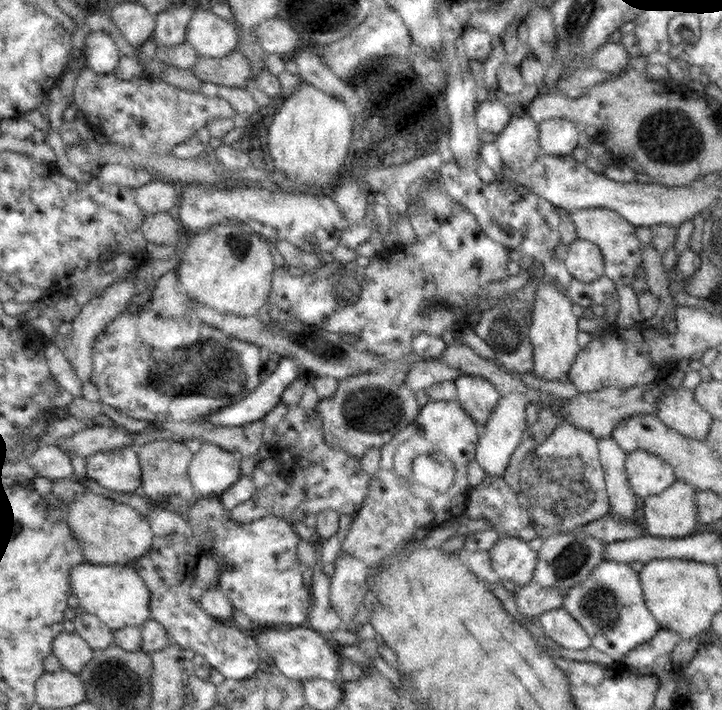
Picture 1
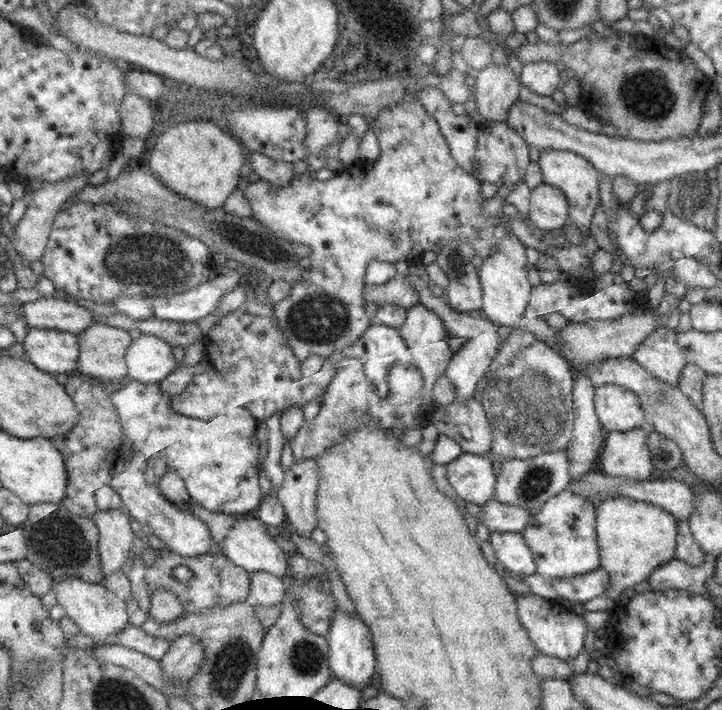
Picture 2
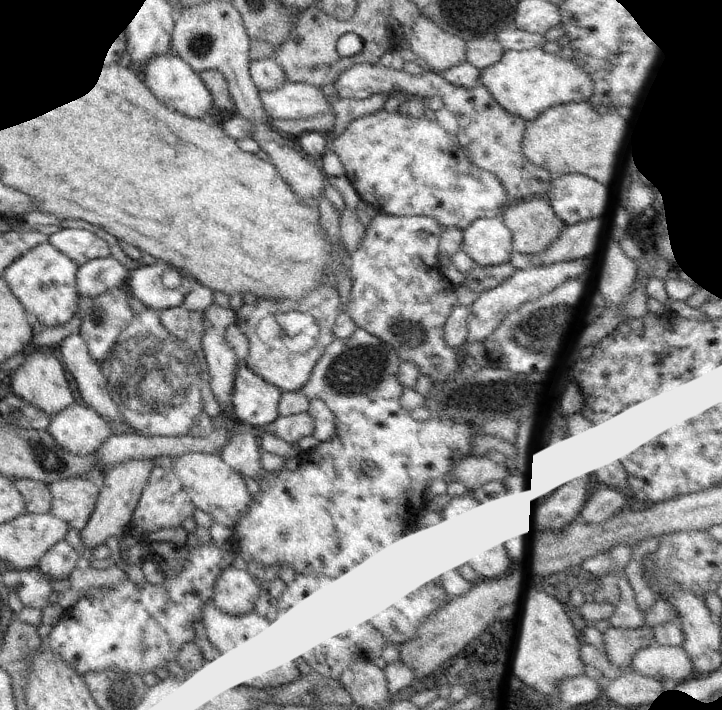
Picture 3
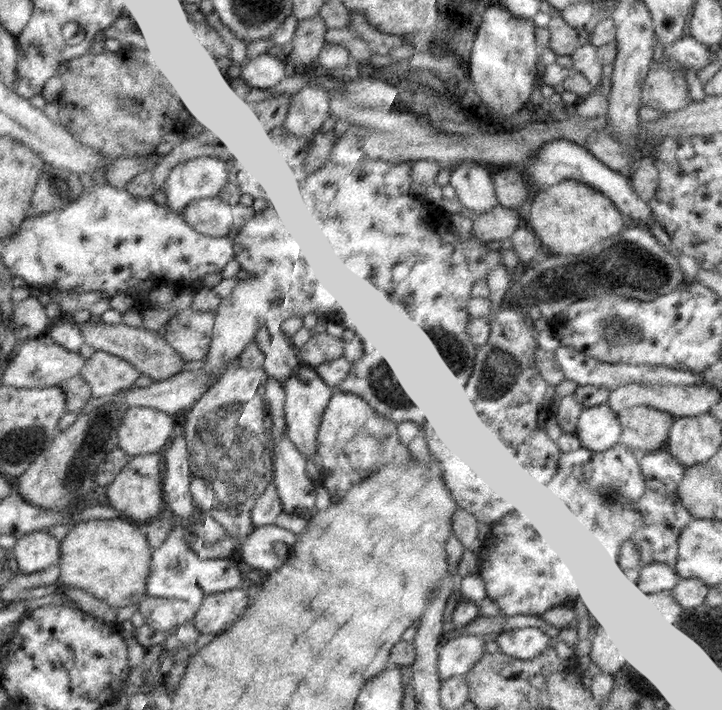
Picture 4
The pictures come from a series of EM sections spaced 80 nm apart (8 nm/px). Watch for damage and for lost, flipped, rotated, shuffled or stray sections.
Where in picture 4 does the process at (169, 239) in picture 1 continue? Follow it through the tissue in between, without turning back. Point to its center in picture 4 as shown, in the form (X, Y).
(644, 183)

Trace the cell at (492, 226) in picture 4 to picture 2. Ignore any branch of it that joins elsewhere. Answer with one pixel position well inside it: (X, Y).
(279, 174)

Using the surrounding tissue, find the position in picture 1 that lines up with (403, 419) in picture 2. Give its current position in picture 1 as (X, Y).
(439, 511)

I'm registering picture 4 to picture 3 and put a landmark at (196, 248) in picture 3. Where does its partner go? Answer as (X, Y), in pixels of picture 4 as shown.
(316, 570)

